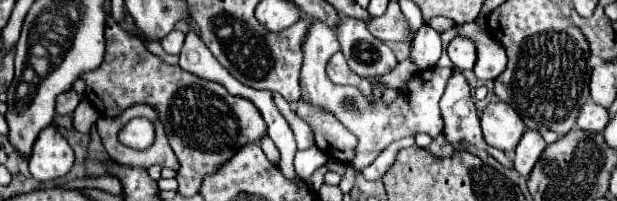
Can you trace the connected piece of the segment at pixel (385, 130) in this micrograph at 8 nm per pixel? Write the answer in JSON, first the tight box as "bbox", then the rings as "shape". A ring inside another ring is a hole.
{"bbox":[300,20,452,170],"shape":[[[310,20],[308,34],[304,36],[304,46],[302,46],[304,62],[302,62],[302,70],[300,70],[300,86],[302,86],[304,100],[310,100],[312,104],[328,108],[358,138],[356,158],[352,160],[352,166],[356,170],[362,170],[364,166],[372,164],[376,160],[376,156],[380,154],[380,150],[384,150],[384,146],[388,146],[404,136],[414,136],[418,132],[426,132],[432,138],[436,138],[438,134],[442,134],[444,122],[440,118],[438,102],[444,94],[444,86],[446,86],[448,78],[452,76],[452,68],[428,68],[428,70],[418,72],[406,86],[406,100],[408,100],[410,110],[398,110],[398,102],[384,104],[380,100],[380,92],[376,94],[376,106],[372,108],[372,104],[360,94],[358,88],[338,86],[328,80],[326,65],[328,60],[339,50],[340,45],[336,34],[324,22]]]}

